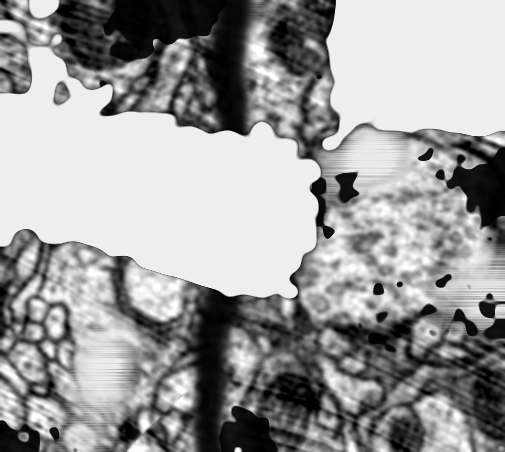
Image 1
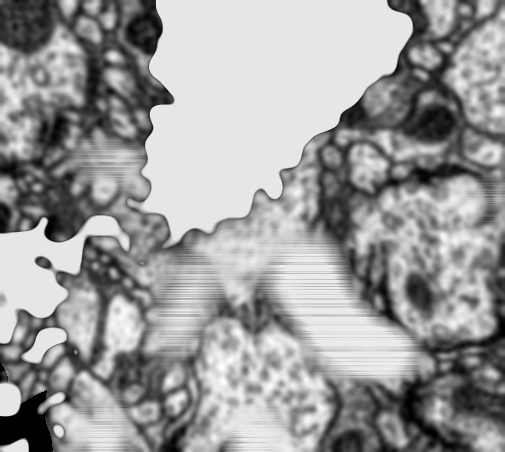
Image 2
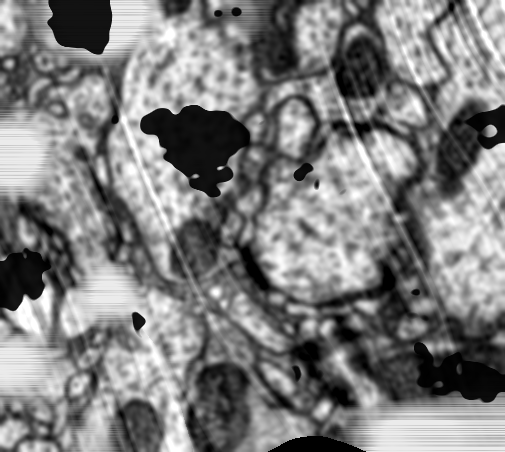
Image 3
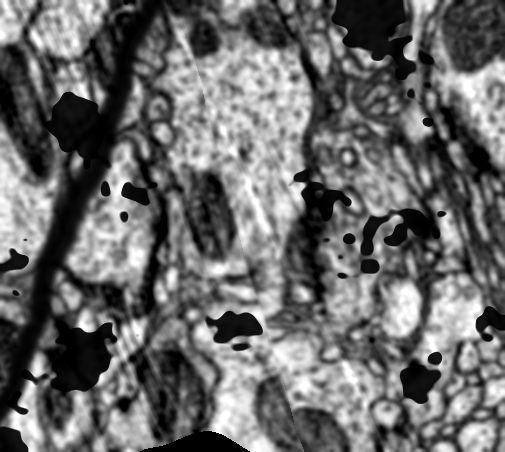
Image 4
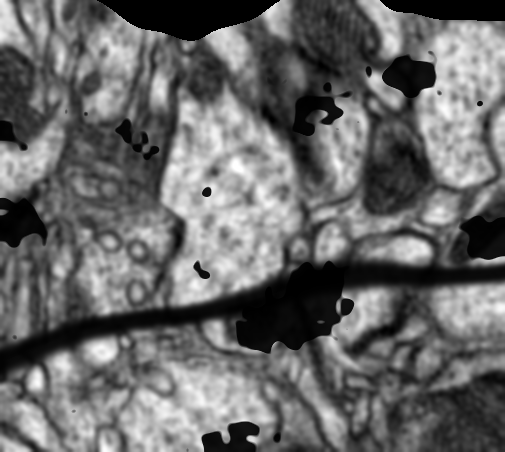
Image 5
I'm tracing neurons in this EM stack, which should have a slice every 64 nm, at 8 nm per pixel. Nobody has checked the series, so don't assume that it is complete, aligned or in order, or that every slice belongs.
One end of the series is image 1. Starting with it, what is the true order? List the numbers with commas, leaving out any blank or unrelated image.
1, 4, 5, 3, 2

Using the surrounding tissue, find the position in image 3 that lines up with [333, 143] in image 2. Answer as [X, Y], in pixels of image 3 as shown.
[261, 103]

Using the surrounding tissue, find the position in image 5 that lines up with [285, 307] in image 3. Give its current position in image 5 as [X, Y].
[344, 380]

